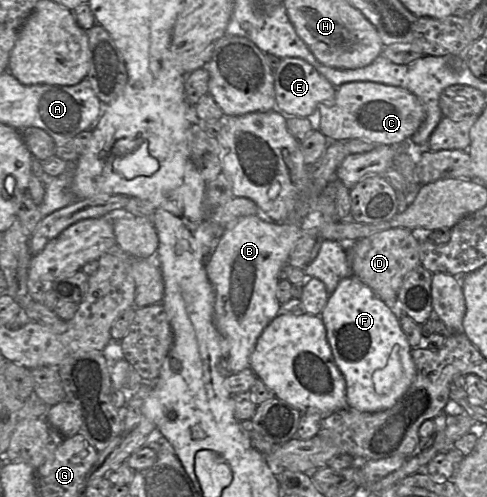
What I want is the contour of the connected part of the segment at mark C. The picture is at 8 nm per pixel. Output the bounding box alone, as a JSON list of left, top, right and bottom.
[318,82,425,146]

